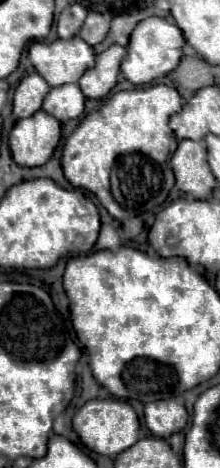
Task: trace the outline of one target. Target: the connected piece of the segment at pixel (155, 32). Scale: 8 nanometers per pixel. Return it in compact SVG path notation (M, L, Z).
M149 17L133 29L131 41L127 45L127 57L121 63L121 71L125 79L131 81L133 85L151 83L155 79L165 77L169 71L173 71L179 65L183 47L185 47L185 37L175 23L161 17Z

